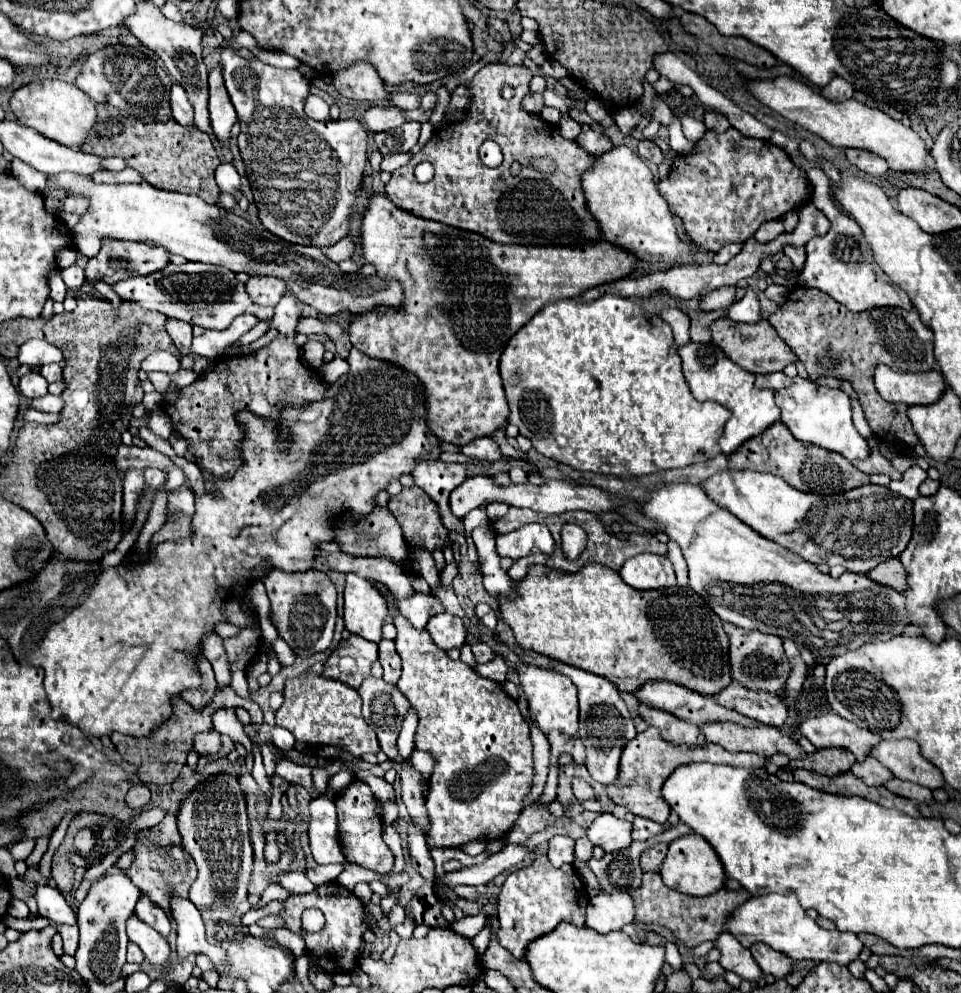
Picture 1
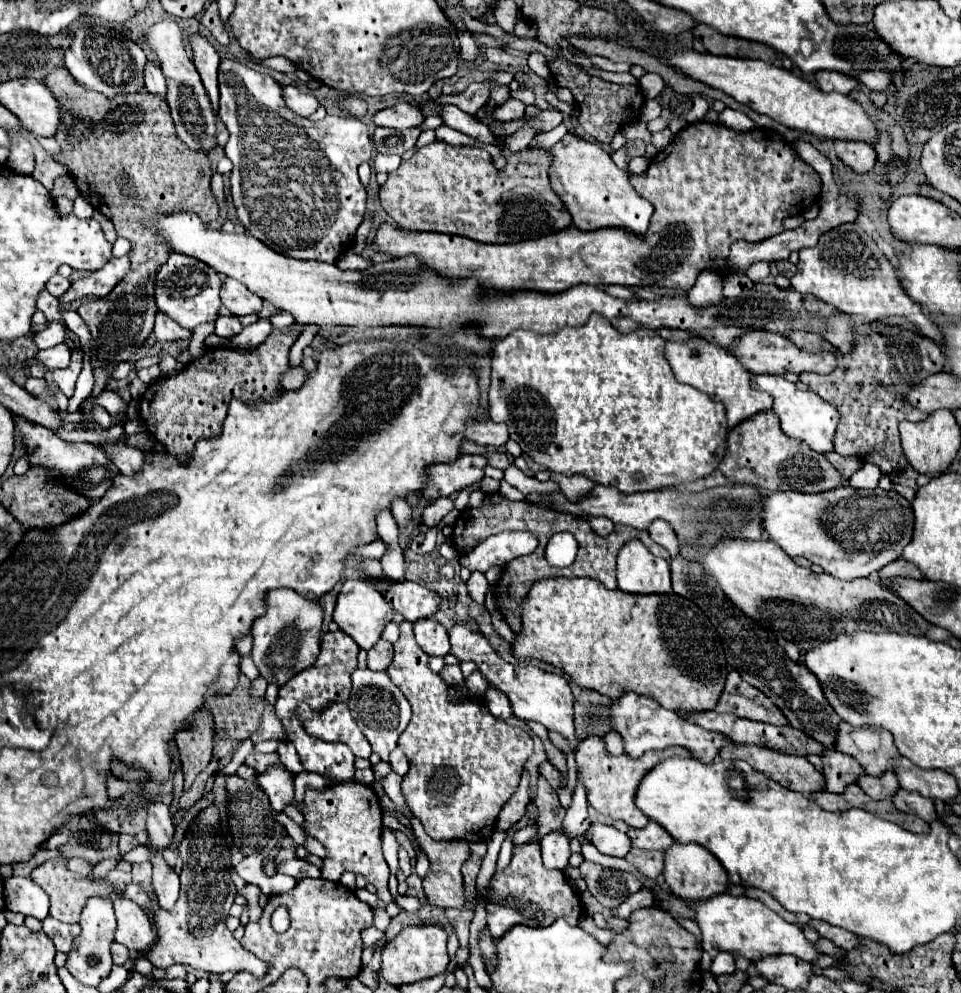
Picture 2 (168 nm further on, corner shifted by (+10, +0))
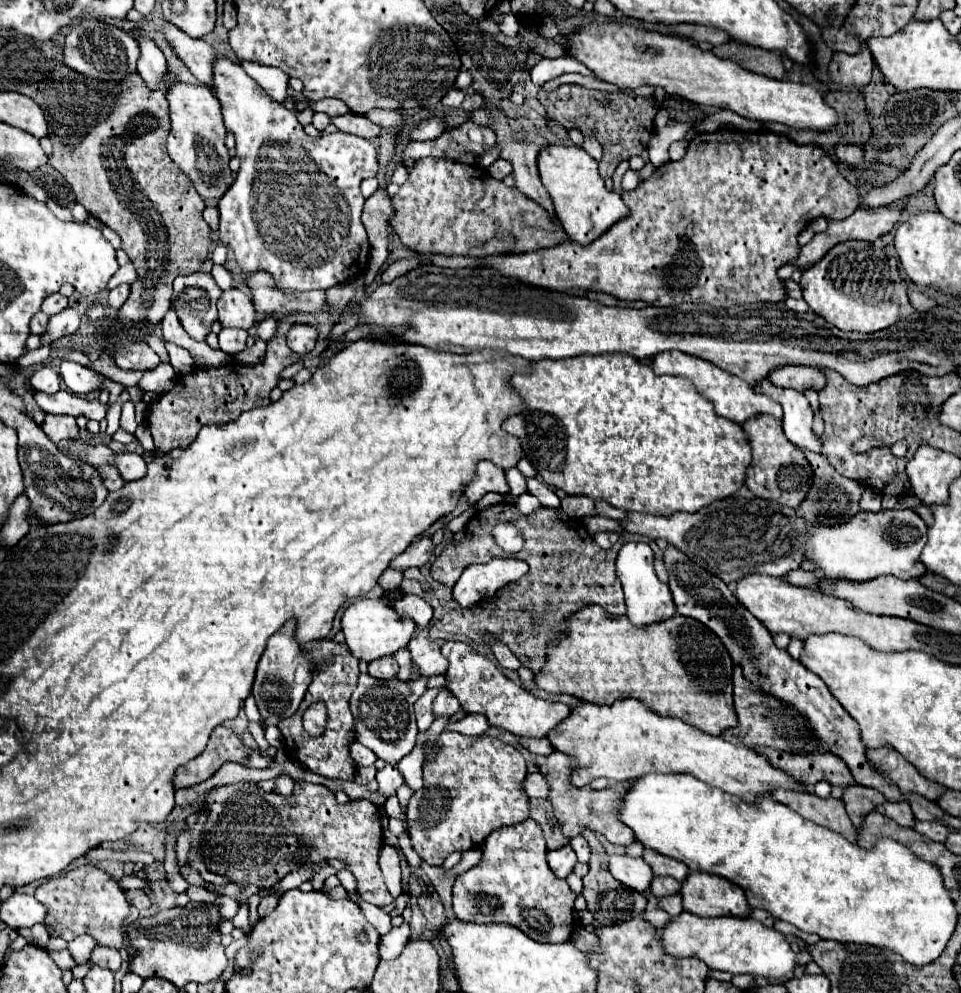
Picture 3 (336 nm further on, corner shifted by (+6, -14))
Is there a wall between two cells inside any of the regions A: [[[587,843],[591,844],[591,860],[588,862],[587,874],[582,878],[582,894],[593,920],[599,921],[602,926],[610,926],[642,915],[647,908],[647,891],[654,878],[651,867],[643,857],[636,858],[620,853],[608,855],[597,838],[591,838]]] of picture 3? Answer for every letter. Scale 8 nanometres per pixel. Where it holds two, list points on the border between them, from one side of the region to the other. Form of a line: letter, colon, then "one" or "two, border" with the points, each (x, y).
A: two, border (608, 855), (608, 871), (624, 885), (646, 893)

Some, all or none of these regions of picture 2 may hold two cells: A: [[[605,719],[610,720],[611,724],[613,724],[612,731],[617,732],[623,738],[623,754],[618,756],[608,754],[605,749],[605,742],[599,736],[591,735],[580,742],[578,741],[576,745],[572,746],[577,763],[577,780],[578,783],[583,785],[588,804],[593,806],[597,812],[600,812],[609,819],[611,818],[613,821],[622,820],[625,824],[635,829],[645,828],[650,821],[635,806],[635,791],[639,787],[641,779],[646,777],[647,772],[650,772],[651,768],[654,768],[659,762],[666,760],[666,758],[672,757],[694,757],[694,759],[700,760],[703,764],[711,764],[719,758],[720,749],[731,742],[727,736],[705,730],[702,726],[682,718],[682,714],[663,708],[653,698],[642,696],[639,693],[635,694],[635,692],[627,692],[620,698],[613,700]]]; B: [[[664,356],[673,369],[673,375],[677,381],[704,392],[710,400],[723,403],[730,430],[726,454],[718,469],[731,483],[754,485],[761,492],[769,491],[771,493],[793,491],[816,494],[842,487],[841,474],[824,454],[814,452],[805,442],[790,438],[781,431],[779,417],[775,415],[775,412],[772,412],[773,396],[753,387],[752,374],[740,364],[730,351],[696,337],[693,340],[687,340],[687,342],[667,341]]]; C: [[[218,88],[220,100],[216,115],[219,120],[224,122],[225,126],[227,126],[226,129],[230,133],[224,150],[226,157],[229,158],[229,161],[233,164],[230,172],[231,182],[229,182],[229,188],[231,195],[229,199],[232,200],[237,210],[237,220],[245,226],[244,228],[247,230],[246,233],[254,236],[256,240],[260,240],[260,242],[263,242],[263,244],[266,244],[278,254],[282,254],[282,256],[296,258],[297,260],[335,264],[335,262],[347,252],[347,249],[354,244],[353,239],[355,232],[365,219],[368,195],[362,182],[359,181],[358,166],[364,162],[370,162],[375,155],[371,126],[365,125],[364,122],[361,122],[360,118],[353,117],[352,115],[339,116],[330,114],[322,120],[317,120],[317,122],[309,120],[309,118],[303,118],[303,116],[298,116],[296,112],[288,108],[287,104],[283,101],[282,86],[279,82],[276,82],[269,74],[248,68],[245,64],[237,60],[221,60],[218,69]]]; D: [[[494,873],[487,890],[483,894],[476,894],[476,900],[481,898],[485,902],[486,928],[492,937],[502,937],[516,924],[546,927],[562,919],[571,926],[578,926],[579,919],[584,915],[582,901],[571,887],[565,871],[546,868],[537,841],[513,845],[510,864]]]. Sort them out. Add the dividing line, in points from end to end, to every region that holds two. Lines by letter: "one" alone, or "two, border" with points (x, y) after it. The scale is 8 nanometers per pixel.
A: two, border (623, 754), (638, 757), (649, 749), (663, 749), (670, 745), (680, 745), (692, 756)
B: two, border (771, 410), (761, 410), (730, 429)
C: one
D: one

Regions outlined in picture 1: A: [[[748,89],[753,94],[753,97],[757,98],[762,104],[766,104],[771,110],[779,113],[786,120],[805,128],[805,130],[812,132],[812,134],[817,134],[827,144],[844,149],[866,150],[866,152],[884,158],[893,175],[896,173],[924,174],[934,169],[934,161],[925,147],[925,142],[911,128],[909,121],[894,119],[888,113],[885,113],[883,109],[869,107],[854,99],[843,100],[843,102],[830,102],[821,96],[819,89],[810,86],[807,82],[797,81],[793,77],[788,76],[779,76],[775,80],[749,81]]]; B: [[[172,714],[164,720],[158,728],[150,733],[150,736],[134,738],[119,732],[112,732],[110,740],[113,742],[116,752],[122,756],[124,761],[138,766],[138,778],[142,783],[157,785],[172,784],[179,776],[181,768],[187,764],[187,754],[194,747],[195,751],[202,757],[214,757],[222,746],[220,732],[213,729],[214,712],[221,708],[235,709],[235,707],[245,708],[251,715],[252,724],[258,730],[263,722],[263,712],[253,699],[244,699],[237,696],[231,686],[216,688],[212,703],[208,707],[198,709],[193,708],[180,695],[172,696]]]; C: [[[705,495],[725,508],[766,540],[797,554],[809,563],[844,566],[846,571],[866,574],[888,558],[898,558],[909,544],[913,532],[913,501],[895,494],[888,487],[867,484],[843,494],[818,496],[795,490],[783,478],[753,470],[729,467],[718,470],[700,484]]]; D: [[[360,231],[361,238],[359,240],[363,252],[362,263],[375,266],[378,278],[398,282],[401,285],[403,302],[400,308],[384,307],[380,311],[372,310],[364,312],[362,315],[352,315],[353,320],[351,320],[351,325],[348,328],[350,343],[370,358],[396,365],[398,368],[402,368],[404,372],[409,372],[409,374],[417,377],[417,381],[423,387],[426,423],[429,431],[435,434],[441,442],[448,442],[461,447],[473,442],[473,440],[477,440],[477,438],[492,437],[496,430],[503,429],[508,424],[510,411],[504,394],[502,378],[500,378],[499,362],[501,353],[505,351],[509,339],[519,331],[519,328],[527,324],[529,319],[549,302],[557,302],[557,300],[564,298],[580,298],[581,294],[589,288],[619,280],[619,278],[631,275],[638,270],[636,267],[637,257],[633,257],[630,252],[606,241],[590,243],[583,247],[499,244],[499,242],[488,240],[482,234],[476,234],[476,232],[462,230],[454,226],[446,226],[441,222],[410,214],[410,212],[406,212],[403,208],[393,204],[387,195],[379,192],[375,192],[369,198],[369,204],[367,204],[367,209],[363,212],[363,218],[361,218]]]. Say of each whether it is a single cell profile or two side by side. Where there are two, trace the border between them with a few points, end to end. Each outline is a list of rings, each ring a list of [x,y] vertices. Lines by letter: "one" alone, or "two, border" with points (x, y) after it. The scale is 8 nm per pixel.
A: one
B: two, border (213, 730), (197, 733), (193, 737), (194, 746)
C: one
D: one

